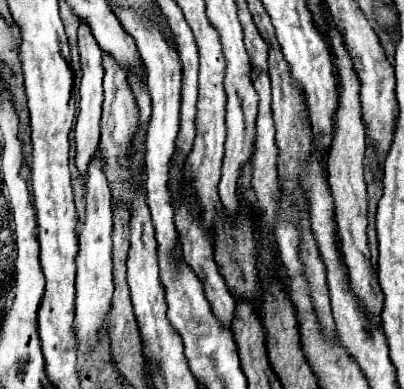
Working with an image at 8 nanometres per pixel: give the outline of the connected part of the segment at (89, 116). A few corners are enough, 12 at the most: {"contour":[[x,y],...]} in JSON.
{"contour":[[78,27],[82,63],[76,165],[86,177],[100,143],[102,53]]}

